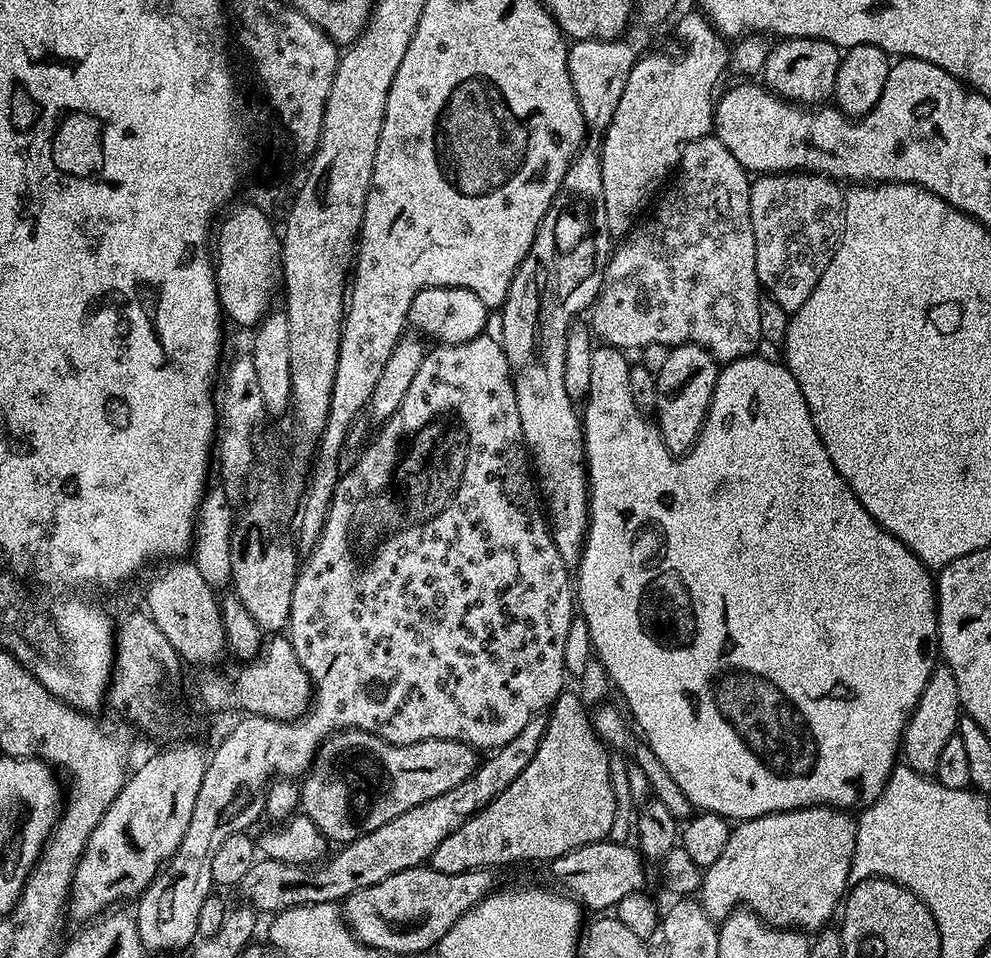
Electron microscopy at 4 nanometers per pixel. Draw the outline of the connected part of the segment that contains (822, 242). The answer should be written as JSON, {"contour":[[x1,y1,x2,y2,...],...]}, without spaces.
{"contour":[[809,172,763,173,755,177,751,183,751,225,754,226,756,273,760,279,761,289,766,293,766,296,782,306,782,310,789,314,798,311,806,302,806,298,810,298,810,294,814,294,814,286,818,286,818,278,822,278,826,266,830,266,830,258,835,254,839,244,844,227,844,192,842,188,838,188,837,184,839,183,827,175]]}

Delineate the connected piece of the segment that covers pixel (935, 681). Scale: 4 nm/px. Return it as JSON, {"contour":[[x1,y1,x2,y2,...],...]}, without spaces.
{"contour":[[937,666,932,671,930,682,926,682,926,690,922,690,916,708,912,711,912,717,908,719,908,724,904,728,903,763,913,768,918,775,931,777,935,773,938,758,942,755,946,742,950,742,950,738,957,735,961,719,962,709,958,682,949,668]]}

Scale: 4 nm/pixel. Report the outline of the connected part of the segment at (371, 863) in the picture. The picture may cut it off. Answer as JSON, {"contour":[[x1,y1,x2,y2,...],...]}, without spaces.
{"contour":[[545,713,536,715,516,738,495,749,489,755,491,758,485,763,483,761,477,767,474,776,466,782,452,787,437,798,411,807,398,818,386,822,386,826,359,836,339,847,336,854,331,853,322,861,307,866,284,863,268,857,257,859,249,873,237,884,236,892,257,911,275,914,295,905,307,907,337,903,364,887,380,883,394,873,427,863,445,837,460,829,478,809,487,806,493,798,510,786,510,782,518,778,518,774,530,764,530,760,537,753,547,725,548,718]]}

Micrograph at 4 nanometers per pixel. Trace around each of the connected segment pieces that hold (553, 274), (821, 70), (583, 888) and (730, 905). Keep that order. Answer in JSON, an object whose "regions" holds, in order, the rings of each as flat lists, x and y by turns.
{"regions":[[[589,139,581,148,580,153,572,160,572,164,568,167,566,178,560,187,560,195,556,197,551,210,544,216,544,222,540,225,538,234,530,250,528,256,520,263,518,270,510,286,508,287,508,297,504,300,504,307,500,324,504,327,504,336,502,335,502,343,504,345,504,353,508,359,508,365,512,371,512,385,514,386,514,394,518,398,518,418,522,418,522,434,524,442,528,445,530,459,534,469,534,475,538,481,538,491,542,497,542,503,546,509,548,517,548,526,552,530,554,538,554,546,558,546,558,554,562,554,564,563,569,566,579,565,580,556,584,552,584,540,588,536,588,462,584,459,584,425,582,423,581,413,578,411,577,405,566,394,566,378,564,377,564,367,568,361,568,329,573,327,576,316,576,311,579,308,587,309,595,304,596,299,600,296,600,288,604,285,604,270,608,267,608,258,614,251,614,237,610,226,606,226,606,194,602,190,602,166,600,165,600,149,602,147,599,139]],[[784,38,773,43,766,58,762,80,783,100,799,102,804,106,820,106,834,97,834,82,838,78,841,59,841,49,828,40]],[[611,838,588,843,551,861,548,868,562,884,560,886,583,907,588,906,594,910,606,908,600,911,612,910,619,905,622,898,645,887,645,857,635,847,627,848,626,845,624,842,616,843]],[[813,806,811,808,799,808,798,810,790,810,789,812,771,812,765,816,759,816,753,820,739,821,731,829,728,835,726,847,722,850,722,854,718,854,718,858,712,865,704,869,704,880,700,884,698,899,700,905,706,910,706,914,717,922,726,919,731,912,743,906,749,912,759,916,765,924,771,924,773,928,795,928,797,930,819,930,829,923,828,920,832,915,837,915,838,909,841,907,842,901,845,899,846,893,850,887,848,875,850,874,850,866,854,858,854,842,856,841,856,820,853,819,847,811,839,808,829,808,827,806]]]}

